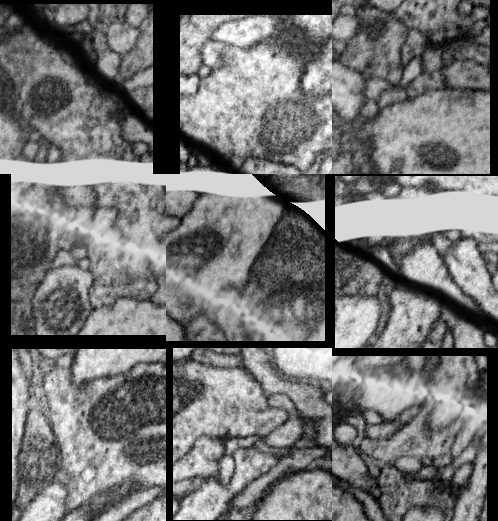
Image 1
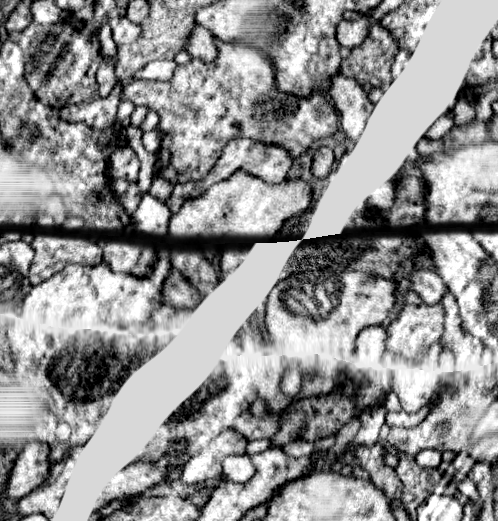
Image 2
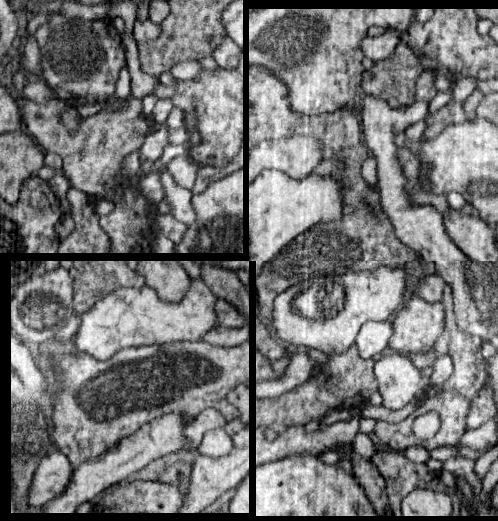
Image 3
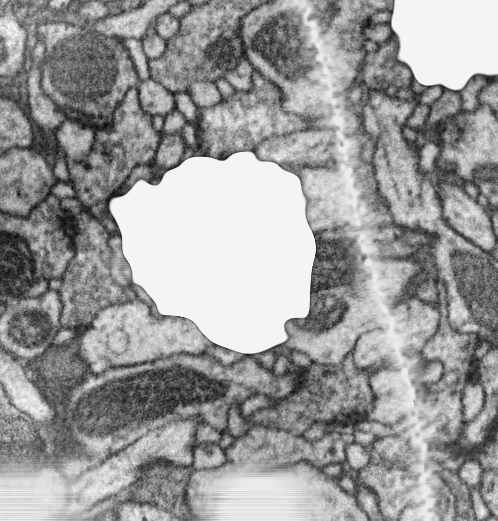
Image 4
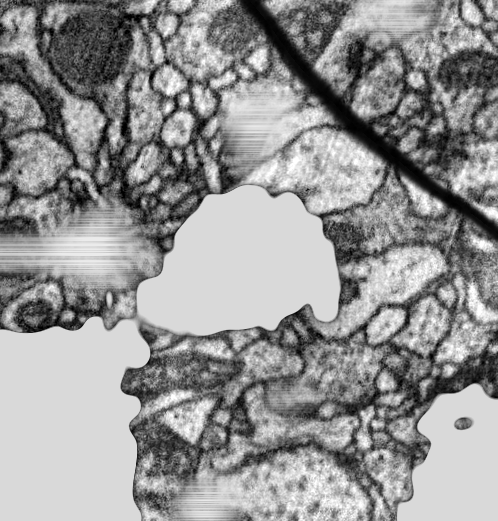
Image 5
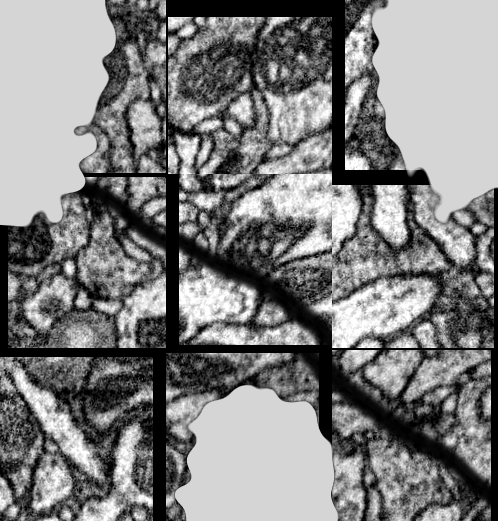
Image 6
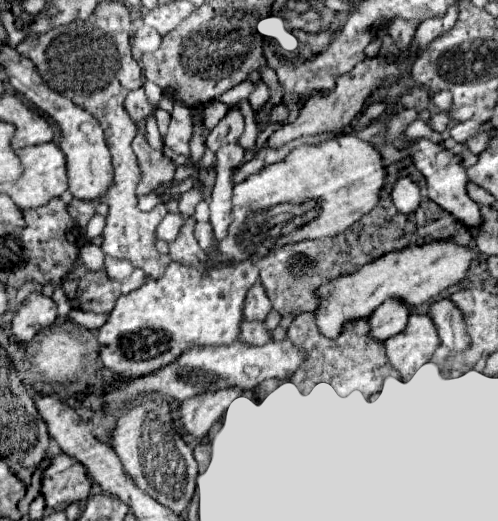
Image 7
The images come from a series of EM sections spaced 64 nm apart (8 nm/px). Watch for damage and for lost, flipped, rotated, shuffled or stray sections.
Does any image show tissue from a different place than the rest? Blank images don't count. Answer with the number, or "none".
none

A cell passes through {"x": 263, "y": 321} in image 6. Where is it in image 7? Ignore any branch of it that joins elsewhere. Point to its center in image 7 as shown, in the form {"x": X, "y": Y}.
{"x": 255, "y": 333}

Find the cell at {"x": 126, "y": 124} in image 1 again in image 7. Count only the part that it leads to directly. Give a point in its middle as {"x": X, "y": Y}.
{"x": 180, "y": 133}

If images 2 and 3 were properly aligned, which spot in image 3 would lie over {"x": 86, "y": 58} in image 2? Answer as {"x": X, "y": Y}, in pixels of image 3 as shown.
{"x": 109, "y": 55}

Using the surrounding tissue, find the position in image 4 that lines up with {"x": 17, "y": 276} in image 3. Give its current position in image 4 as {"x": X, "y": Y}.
{"x": 8, "y": 293}

